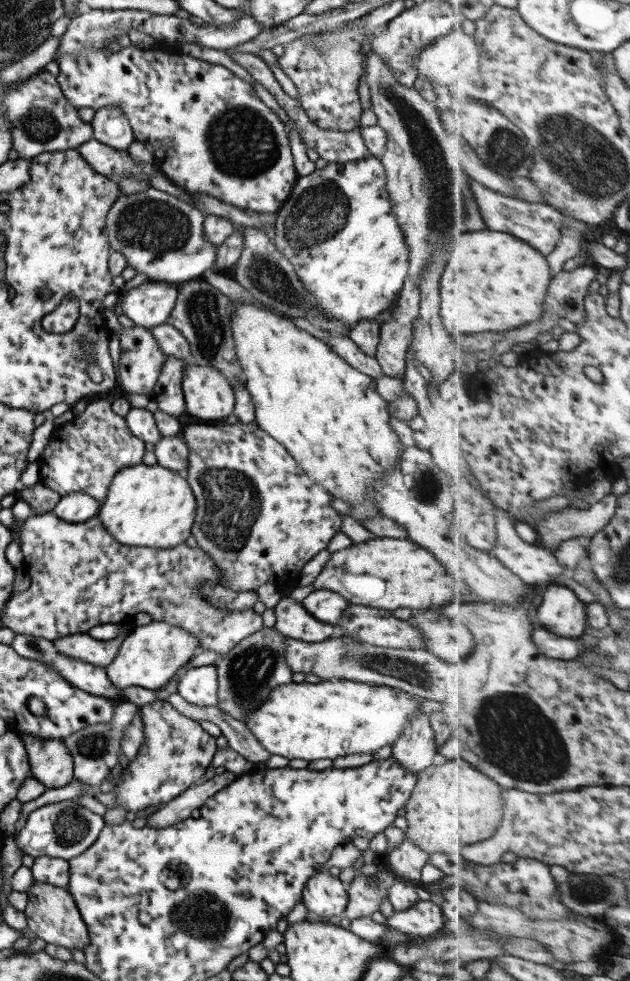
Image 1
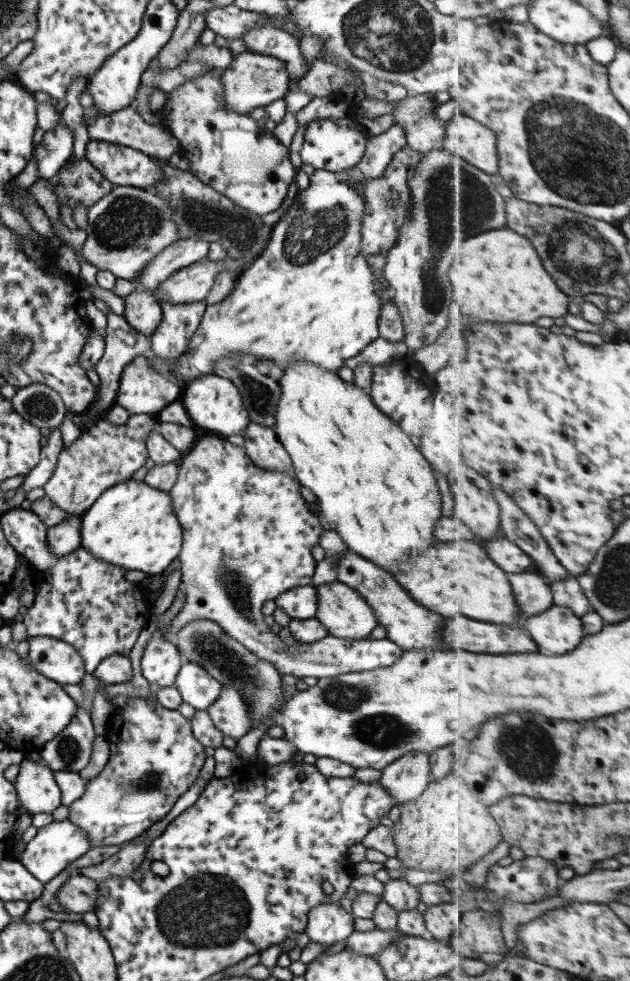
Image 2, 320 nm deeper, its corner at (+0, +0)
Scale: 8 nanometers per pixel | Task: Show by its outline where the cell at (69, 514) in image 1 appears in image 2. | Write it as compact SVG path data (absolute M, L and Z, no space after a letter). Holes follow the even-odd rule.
M68 514L66 520L47 528L46 543L51 555L65 556L80 546L79 523L79 516Z

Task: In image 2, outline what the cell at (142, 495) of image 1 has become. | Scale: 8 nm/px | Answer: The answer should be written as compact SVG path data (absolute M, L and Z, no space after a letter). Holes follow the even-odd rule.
M129 478L114 484L79 515L79 547L93 559L124 570L141 570L149 576L160 574L180 552L182 532L171 503L167 492L151 488L143 481Z

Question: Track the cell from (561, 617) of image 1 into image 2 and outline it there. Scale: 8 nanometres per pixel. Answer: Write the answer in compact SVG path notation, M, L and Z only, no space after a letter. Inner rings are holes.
M555 604L544 613L527 618L523 628L538 644L539 652L549 656L567 654L585 638L582 617Z

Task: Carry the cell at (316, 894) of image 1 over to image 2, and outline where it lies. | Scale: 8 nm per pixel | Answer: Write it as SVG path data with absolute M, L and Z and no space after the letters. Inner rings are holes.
M325 903L308 912L303 931L307 934L308 940L326 948L342 942L351 934L353 919L353 916L335 903Z

